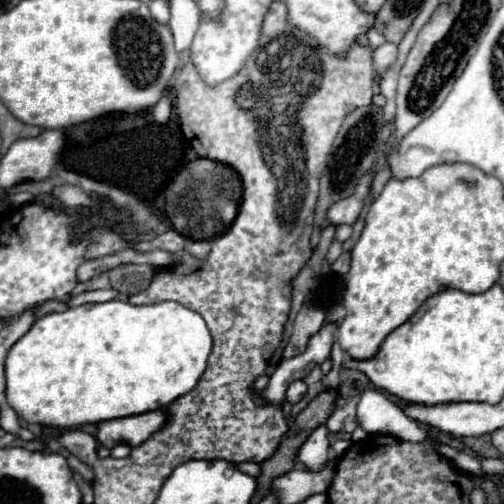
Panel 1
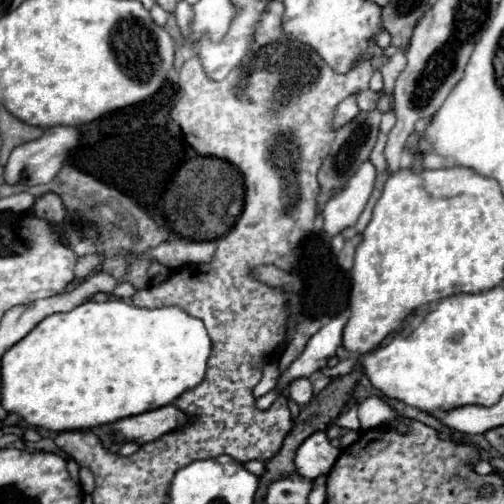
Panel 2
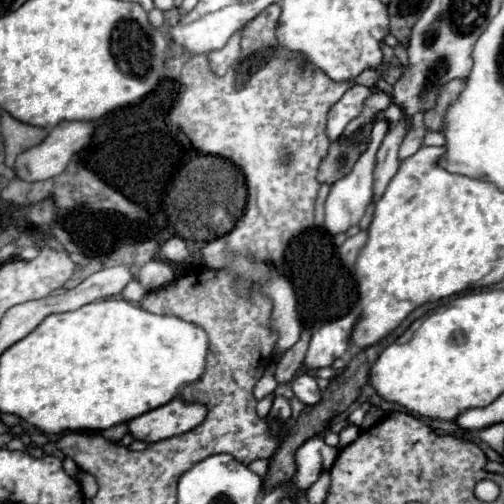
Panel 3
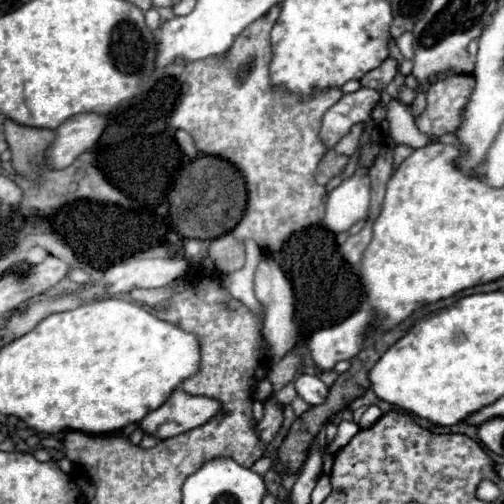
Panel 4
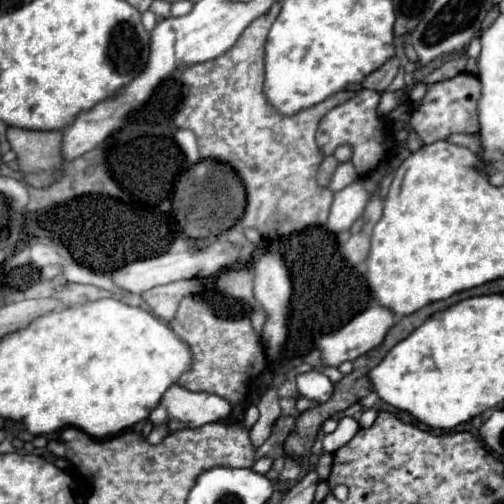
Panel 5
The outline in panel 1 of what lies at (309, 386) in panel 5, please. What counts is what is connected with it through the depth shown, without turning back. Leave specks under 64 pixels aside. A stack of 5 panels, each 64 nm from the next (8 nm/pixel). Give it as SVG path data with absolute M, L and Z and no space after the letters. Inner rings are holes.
M294 380L294 382L286 388L286 400L288 400L290 404L300 402L304 394L306 394L306 384L304 384L302 380Z

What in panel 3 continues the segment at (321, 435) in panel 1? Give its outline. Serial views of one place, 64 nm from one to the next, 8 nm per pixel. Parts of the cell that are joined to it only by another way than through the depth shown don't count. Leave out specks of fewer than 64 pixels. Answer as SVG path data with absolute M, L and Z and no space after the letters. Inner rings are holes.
M314 436L306 440L296 452L296 466L298 466L294 476L296 488L308 490L318 480L322 470L332 468L336 456L338 456L338 448L328 446L322 436Z

